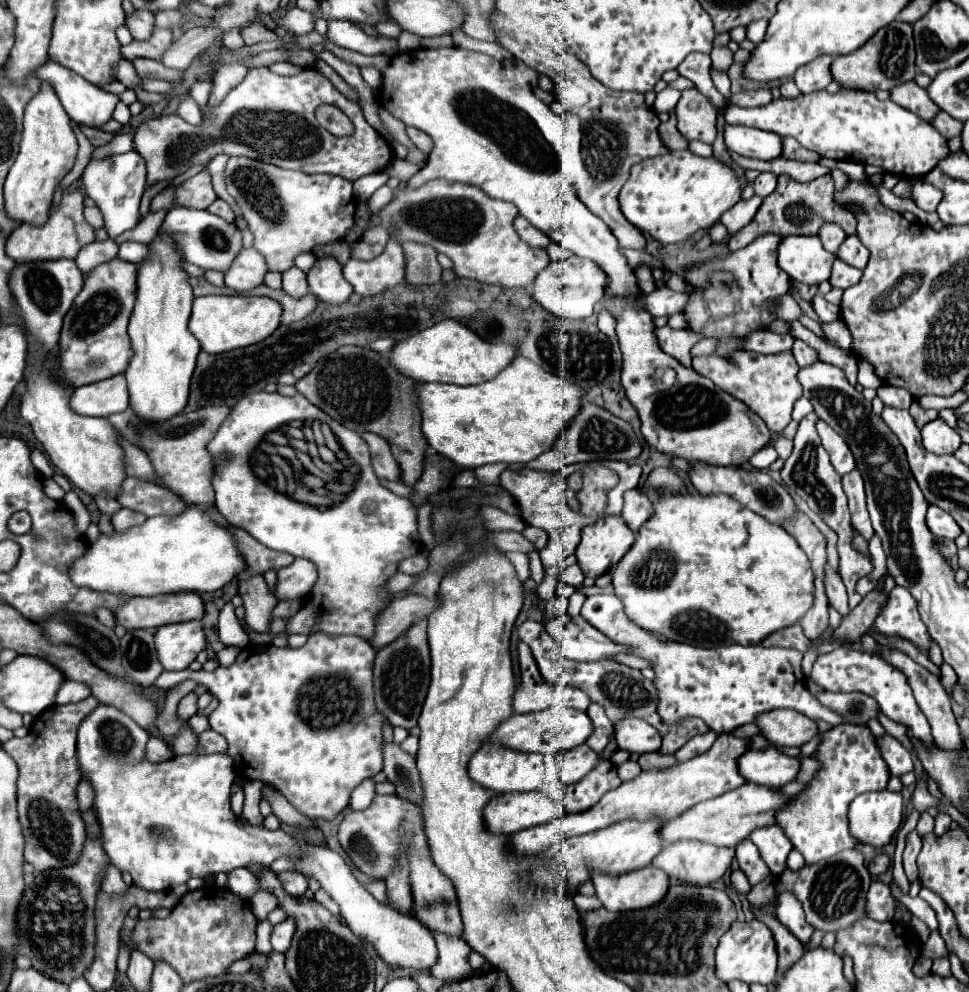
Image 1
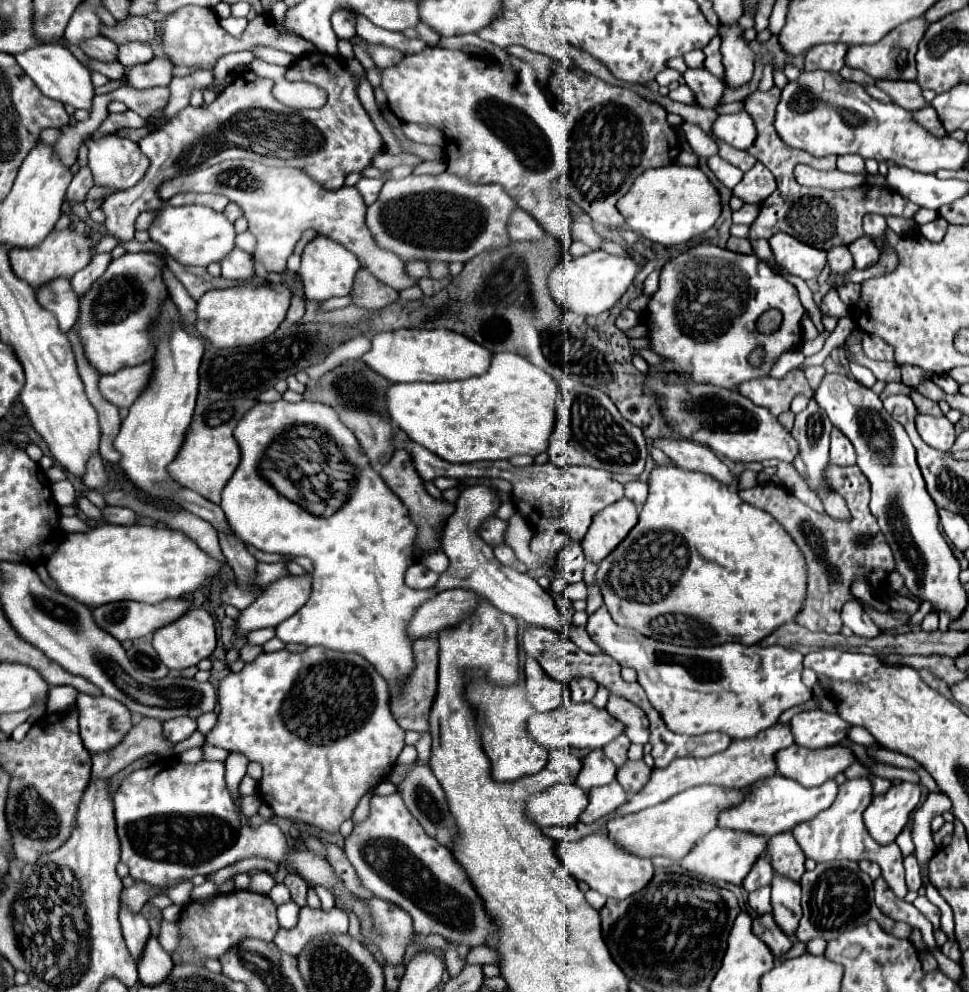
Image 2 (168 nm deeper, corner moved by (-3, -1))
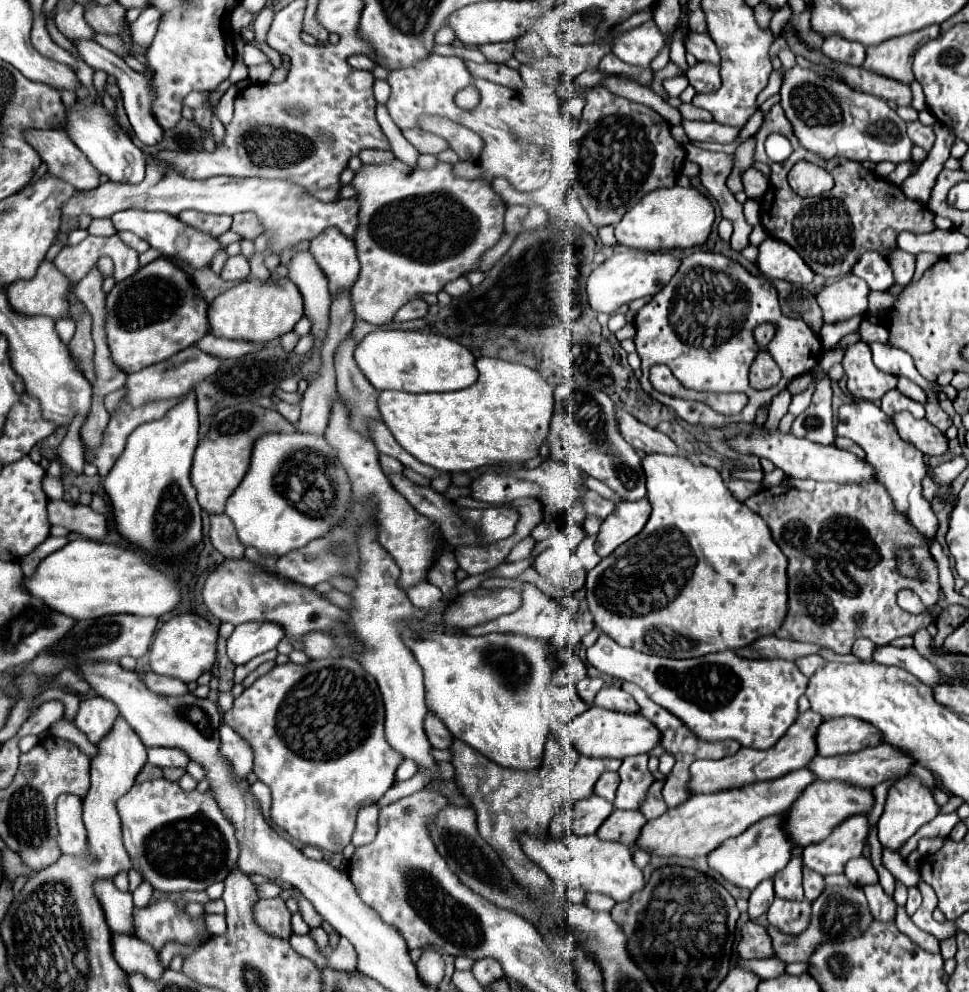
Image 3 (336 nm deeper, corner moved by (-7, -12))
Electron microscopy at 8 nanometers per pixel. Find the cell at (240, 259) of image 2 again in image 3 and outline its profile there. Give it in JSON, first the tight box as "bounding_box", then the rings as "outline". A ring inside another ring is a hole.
{"bounding_box":[221,255,249,281],"outline":[[[243,255],[229,257],[221,271],[221,277],[225,281],[245,281],[249,277],[249,261]]]}

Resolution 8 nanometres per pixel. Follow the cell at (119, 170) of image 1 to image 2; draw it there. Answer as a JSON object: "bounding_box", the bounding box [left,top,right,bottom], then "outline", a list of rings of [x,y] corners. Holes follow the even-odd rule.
{"bounding_box":[85,134,149,190],"outline":[[[105,134],[101,138],[89,136],[85,140],[85,144],[89,148],[89,168],[95,176],[97,186],[107,186],[113,190],[127,190],[127,188],[135,186],[149,168],[147,156],[141,152],[139,144],[131,142],[129,138],[121,138],[117,134]]]}

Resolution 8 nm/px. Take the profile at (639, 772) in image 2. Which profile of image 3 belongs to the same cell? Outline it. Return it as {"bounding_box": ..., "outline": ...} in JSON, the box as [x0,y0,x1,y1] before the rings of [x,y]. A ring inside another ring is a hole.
{"bounding_box":[641,781,667,819],"outline":[[[653,781],[649,791],[647,791],[647,797],[641,805],[641,813],[645,815],[645,819],[657,819],[659,815],[663,815],[667,811],[667,805],[661,797],[661,789],[663,789],[663,781]]]}

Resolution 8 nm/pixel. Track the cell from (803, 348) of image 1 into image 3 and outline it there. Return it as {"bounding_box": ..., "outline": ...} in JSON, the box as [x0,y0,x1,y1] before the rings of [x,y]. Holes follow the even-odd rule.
{"bounding_box":[791,377,835,445],"outline":[[[829,377],[817,383],[809,409],[797,415],[791,433],[805,433],[805,439],[815,441],[819,445],[835,445]]]}

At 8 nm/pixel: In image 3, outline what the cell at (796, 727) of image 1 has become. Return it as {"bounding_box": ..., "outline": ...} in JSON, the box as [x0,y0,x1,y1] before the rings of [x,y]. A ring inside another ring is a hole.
{"bounding_box":[815,719,881,757],"outline":[[[827,719],[819,725],[815,733],[817,753],[823,757],[857,753],[867,747],[879,745],[881,735],[869,723],[859,719]]]}

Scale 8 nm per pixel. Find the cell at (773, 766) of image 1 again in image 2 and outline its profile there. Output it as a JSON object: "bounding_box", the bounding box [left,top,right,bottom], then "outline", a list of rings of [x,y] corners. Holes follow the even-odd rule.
{"bounding_box":[775,744,857,788],"outline":[[[793,744],[777,752],[775,762],[781,776],[793,778],[805,788],[813,788],[835,778],[839,772],[845,772],[857,760],[849,746],[807,750]]]}

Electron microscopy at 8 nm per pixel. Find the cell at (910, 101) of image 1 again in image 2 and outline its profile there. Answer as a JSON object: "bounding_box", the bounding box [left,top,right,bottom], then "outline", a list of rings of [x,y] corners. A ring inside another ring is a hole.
{"bounding_box":[875,80,925,112],"outline":[[[875,80],[875,86],[887,92],[895,104],[903,106],[905,110],[915,112],[915,108],[925,108],[925,98],[921,96],[921,88],[917,82],[905,80]]]}

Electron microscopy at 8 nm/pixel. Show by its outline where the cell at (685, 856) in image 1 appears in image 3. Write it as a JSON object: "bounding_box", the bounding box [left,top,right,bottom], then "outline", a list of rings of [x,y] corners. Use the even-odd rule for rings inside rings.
{"bounding_box":[707,815,793,891],"outline":[[[773,815],[767,819],[761,819],[745,833],[723,841],[717,849],[713,849],[707,855],[707,861],[709,861],[709,867],[717,871],[721,877],[725,877],[731,885],[751,891],[763,879],[771,879],[777,871],[781,871],[789,863],[791,849],[793,849],[793,843],[787,839],[783,831],[783,815]]]}

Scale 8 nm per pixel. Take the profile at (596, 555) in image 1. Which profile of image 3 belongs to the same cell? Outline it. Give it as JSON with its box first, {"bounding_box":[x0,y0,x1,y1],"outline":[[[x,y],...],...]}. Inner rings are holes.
{"bounding_box":[595,499,651,557],"outline":[[[647,499],[641,501],[621,501],[617,503],[615,511],[601,523],[597,541],[595,541],[595,551],[599,557],[607,557],[619,547],[621,543],[629,541],[635,537],[647,523],[651,513],[651,505]]]}

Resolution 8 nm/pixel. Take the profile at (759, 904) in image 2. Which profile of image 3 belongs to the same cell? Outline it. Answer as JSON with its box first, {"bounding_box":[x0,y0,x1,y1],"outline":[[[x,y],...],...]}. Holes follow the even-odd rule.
{"bounding_box":[767,899,809,933],"outline":[[[775,899],[767,911],[767,923],[781,933],[799,933],[807,929],[809,923],[809,901],[791,903],[785,899]]]}

